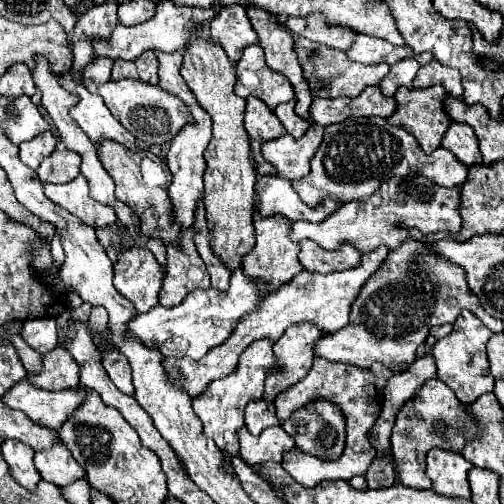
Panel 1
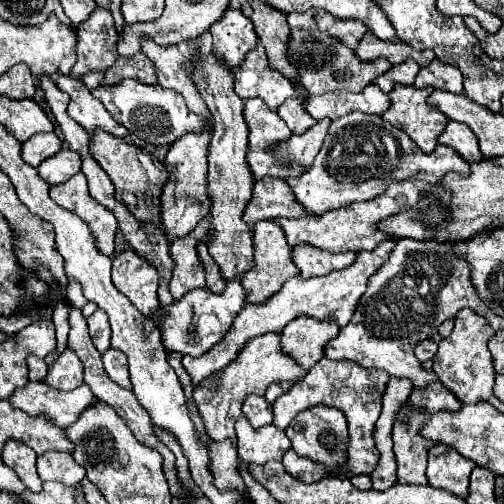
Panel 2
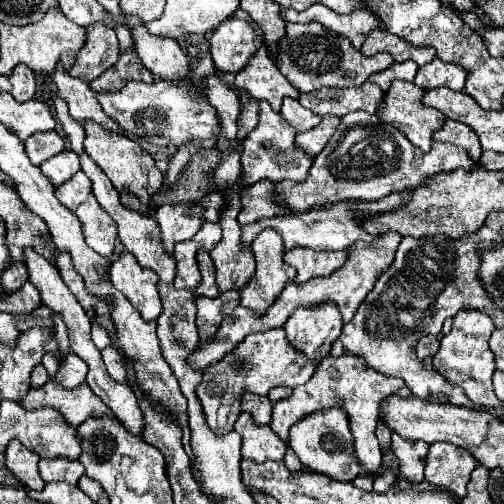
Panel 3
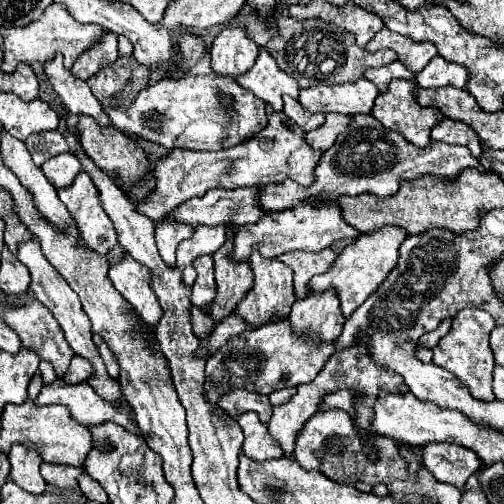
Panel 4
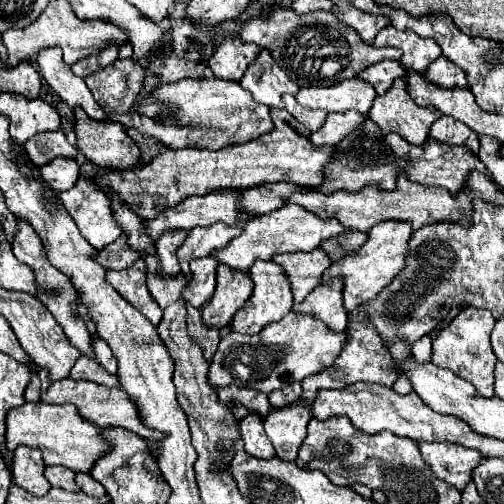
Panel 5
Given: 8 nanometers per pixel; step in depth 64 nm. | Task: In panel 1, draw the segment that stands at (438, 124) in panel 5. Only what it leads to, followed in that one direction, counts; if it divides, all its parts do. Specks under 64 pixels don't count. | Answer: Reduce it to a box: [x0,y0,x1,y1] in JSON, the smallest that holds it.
[442,122,482,166]

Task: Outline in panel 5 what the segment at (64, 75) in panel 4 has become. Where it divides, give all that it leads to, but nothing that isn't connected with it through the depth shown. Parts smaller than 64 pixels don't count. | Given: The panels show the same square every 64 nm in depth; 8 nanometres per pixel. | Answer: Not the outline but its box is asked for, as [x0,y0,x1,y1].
[36,48,106,120]

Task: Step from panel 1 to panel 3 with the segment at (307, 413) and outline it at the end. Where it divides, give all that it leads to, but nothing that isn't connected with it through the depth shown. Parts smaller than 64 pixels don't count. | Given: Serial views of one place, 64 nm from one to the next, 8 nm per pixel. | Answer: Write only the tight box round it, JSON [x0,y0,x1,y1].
[290,408,436,492]

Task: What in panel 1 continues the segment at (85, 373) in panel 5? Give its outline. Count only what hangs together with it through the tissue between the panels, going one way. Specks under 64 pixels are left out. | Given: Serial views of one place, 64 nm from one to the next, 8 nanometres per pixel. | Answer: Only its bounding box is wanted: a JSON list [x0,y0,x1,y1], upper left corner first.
[28,346,80,390]

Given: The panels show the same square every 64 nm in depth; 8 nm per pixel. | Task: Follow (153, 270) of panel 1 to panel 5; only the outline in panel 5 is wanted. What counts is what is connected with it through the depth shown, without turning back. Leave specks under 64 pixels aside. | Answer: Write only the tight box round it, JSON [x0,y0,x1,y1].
[106,260,162,326]

